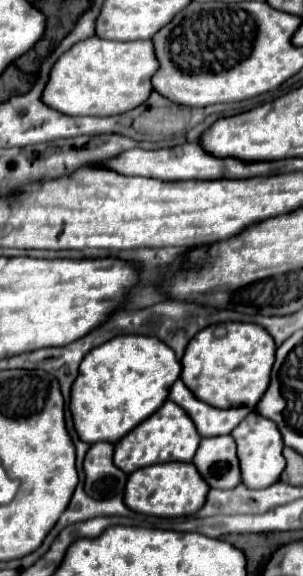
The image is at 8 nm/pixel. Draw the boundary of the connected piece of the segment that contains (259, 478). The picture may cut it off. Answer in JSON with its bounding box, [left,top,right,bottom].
[231,412,285,488]

